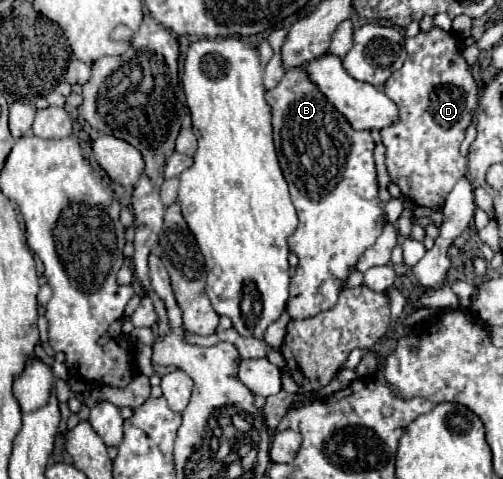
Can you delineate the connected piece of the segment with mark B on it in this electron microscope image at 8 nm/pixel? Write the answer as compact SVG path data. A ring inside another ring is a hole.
M303 67L287 69L285 75L283 75L283 79L281 79L281 83L279 83L275 89L271 89L271 91L265 93L265 99L267 99L267 103L269 103L271 111L273 111L273 139L275 139L275 149L277 149L279 165L281 165L281 169L283 169L285 181L289 183L289 193L291 193L293 205L295 205L297 215L299 215L299 227L297 227L297 231L289 237L289 249L299 257L299 265L297 265L295 277L291 279L287 313L289 313L291 319L307 319L307 317L313 317L313 315L317 315L317 313L321 313L321 311L327 311L327 309L335 307L335 303L337 303L337 299L339 299L339 293L343 291L345 279L355 271L355 265L357 265L359 255L363 255L363 251L369 249L369 247L377 241L377 237L381 235L381 231L383 231L383 227L385 227L385 223L387 223L385 217L383 217L383 215L385 215L385 213L383 213L385 203L383 203L383 201L379 199L379 195L377 195L377 179L375 179L375 163L373 163L373 147L375 147L375 143L373 143L369 131L355 131L355 129L347 123L347 119L345 119L339 111L335 111L335 107L323 97L323 93L307 79L307 73L303 71Z

